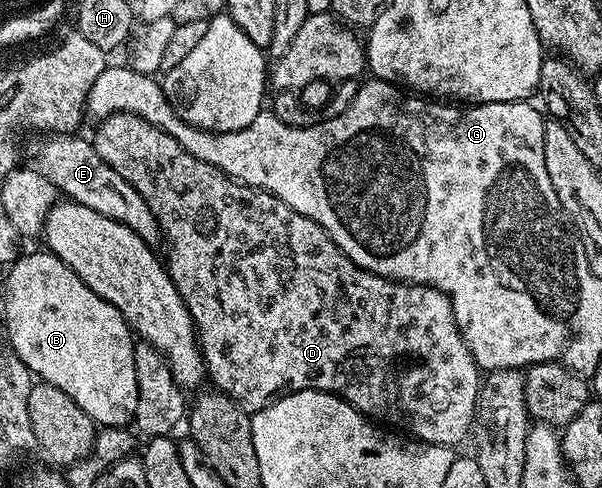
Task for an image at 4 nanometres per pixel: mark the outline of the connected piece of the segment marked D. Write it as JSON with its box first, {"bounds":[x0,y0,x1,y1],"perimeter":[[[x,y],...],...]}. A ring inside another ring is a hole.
{"bounds":[94,111,482,445],"perimeter":[[[115,111],[112,115],[103,116],[99,123],[100,128],[96,131],[96,137],[94,136],[98,156],[116,169],[145,198],[156,214],[159,226],[164,231],[168,230],[168,243],[172,246],[172,252],[168,255],[168,263],[166,259],[167,273],[174,281],[188,311],[192,314],[200,348],[204,352],[207,376],[220,386],[217,388],[223,394],[229,395],[245,411],[255,413],[266,409],[273,399],[278,399],[281,395],[291,395],[288,387],[299,387],[301,391],[330,391],[351,403],[363,415],[376,421],[383,421],[385,424],[393,423],[393,425],[388,425],[403,429],[409,436],[419,439],[421,443],[457,445],[456,443],[462,442],[467,437],[468,426],[472,423],[472,414],[475,416],[478,411],[482,371],[476,366],[466,341],[460,336],[460,330],[452,312],[452,301],[448,296],[422,283],[393,281],[384,278],[383,275],[375,275],[373,271],[366,271],[363,267],[357,267],[356,262],[349,259],[340,250],[340,246],[313,219],[290,209],[290,205],[282,202],[277,195],[272,195],[269,191],[261,191],[259,187],[248,187],[247,184],[232,179],[225,171],[217,169],[213,163],[203,163],[202,160],[195,159],[170,133],[161,127],[155,127],[141,115],[130,111]],[[228,239],[245,239],[246,241],[264,239],[264,243],[256,247],[256,255],[248,259],[248,267],[244,267],[244,271],[236,271],[236,267],[228,267]],[[244,335],[248,335],[248,355],[240,355],[240,339],[244,339]]]}

